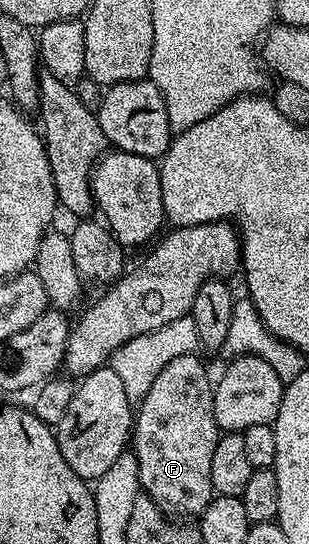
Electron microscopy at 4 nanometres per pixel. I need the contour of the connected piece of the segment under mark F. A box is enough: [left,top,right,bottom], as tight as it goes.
[131,354,219,520]

